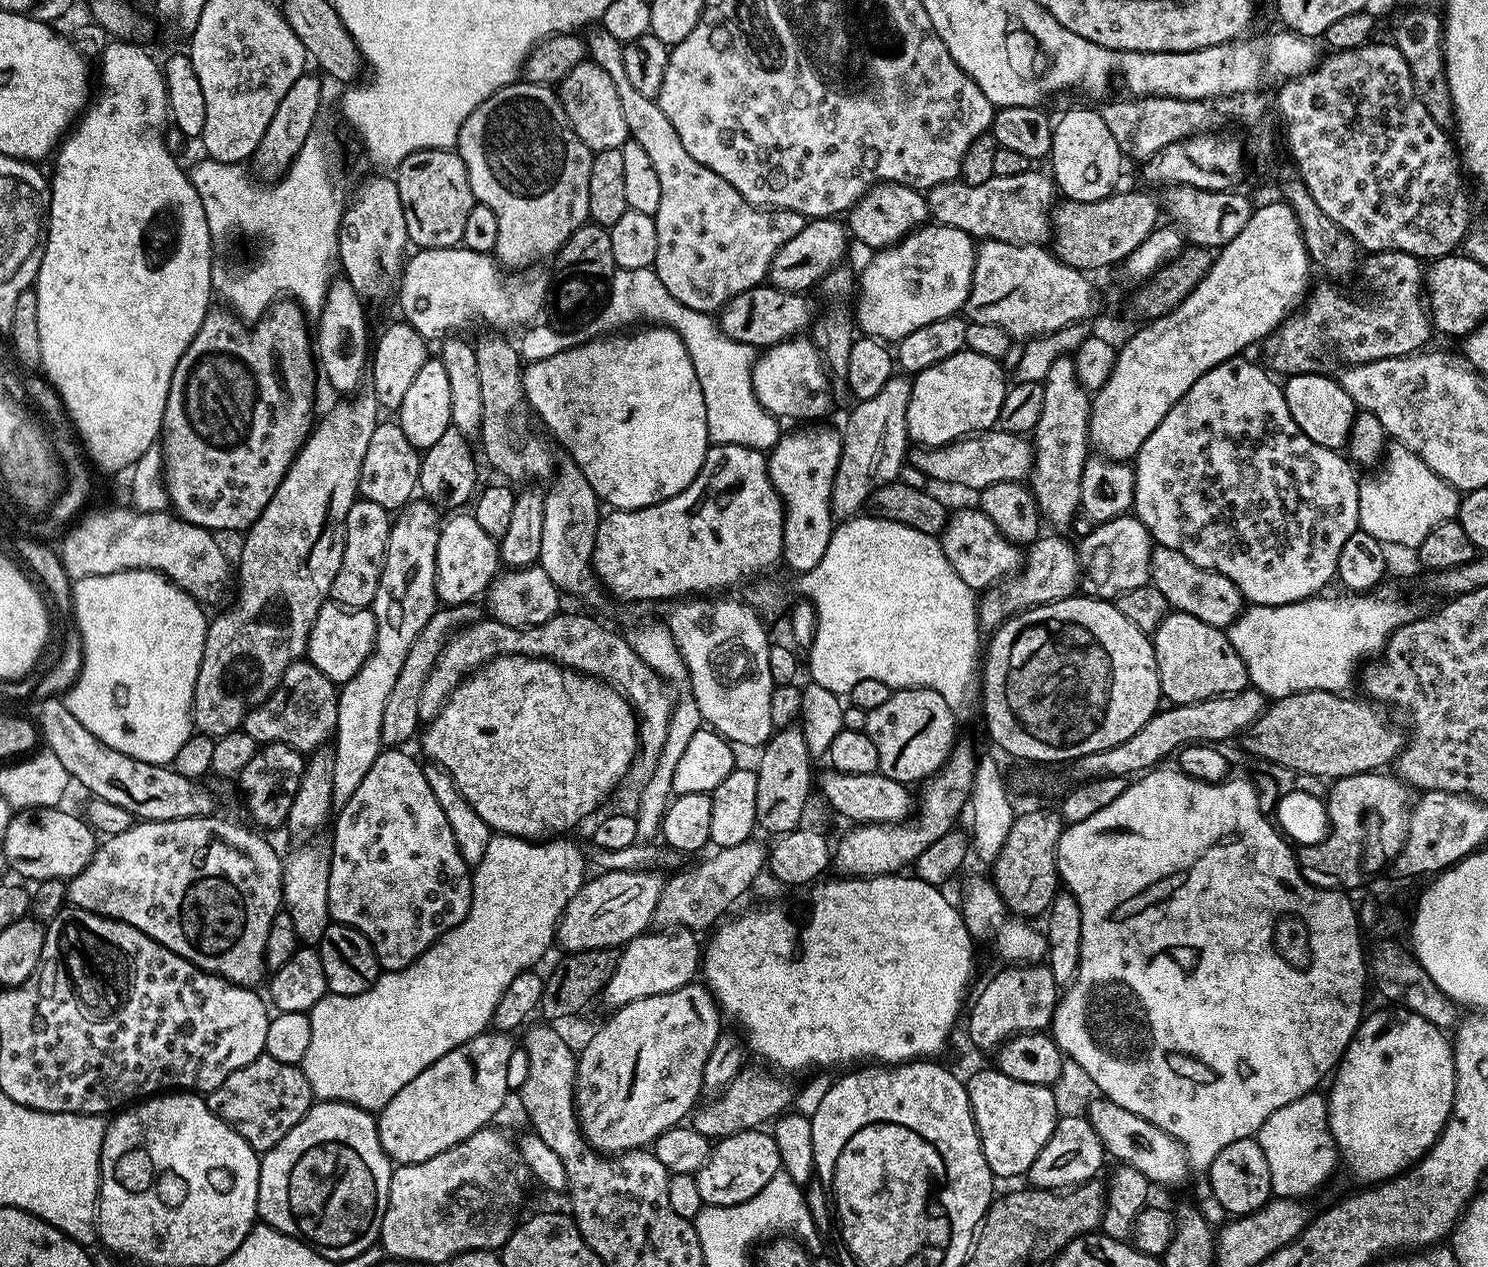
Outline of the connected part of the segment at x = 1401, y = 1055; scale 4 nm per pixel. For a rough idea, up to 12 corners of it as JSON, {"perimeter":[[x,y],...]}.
{"perimeter":[[1405,1008],[1369,1011],[1334,1069],[1328,1125],[1364,1186],[1430,1151],[1454,1048]]}

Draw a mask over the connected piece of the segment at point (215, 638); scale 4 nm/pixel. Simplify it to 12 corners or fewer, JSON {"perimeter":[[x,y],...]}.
{"perimeter":[[382,412],[315,421],[243,533],[192,727],[237,731],[307,653]]}

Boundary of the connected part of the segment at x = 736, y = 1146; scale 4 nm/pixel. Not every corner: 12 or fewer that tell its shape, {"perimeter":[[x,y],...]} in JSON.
{"perimeter":[[771,1131],[715,1141],[694,1175],[705,1206],[738,1206],[781,1170]]}

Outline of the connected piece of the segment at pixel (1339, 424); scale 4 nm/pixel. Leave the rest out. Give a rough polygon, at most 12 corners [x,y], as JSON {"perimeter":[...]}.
{"perimeter":[[1339,379],[1283,381],[1290,418],[1318,446],[1348,443],[1357,406]]}

